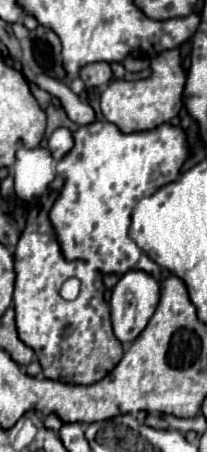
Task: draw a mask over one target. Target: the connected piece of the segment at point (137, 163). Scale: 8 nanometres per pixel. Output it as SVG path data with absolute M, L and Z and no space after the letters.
M95 121L95 123L79 127L73 133L73 139L75 139L75 145L73 145L71 153L65 155L57 163L57 173L65 177L65 185L49 213L51 223L57 231L57 239L61 243L63 255L67 259L91 261L97 265L97 269L101 273L117 271L117 275L123 275L129 269L141 269L141 271L147 271L149 275L153 275L155 279L159 279L161 267L129 239L131 211L135 209L139 199L155 193L161 185L167 185L181 175L181 167L189 159L185 131L171 123L163 123L149 131L121 133L117 129L117 125L113 125L109 121Z

